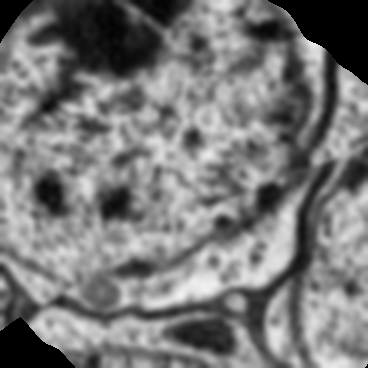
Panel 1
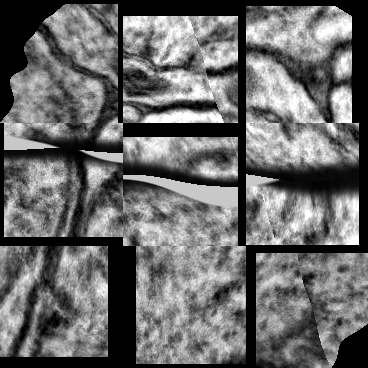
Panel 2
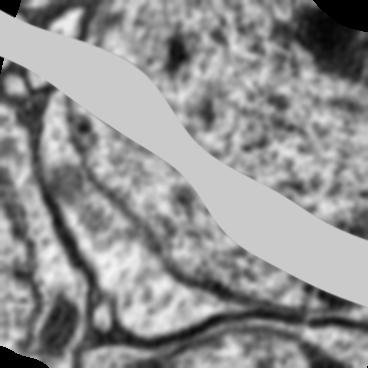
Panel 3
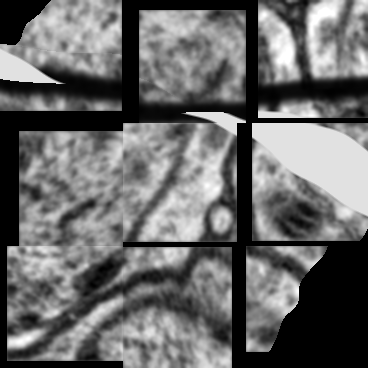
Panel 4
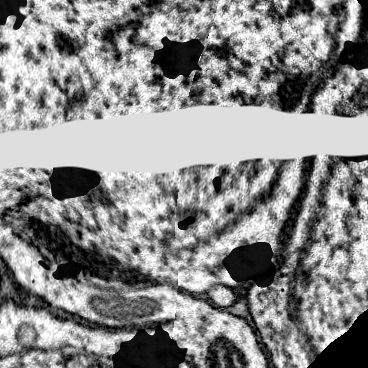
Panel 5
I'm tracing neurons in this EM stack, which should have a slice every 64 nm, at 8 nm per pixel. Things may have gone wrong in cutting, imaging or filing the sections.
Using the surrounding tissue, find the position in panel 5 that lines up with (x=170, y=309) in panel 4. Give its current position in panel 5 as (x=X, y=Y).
(x=303, y=252)

